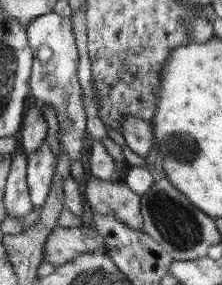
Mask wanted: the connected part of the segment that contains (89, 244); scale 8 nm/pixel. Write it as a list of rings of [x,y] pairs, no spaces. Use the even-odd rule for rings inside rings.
[[[84,224],[68,229],[57,226],[48,237],[43,247],[45,260],[60,266],[72,261],[84,253],[105,253],[105,240],[94,229]]]

